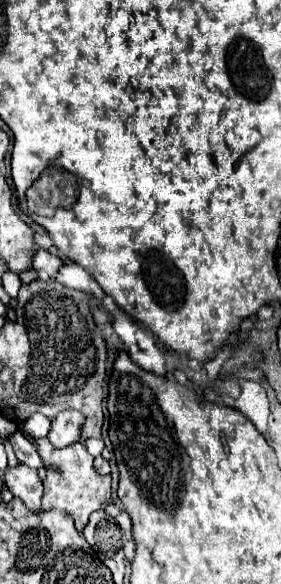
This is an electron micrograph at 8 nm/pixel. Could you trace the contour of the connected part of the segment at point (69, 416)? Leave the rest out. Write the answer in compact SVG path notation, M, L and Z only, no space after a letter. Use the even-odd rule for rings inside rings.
M75 410L59 412L51 420L51 430L47 434L53 448L65 448L67 444L75 444L81 436L81 424L83 424L81 412L75 412Z

